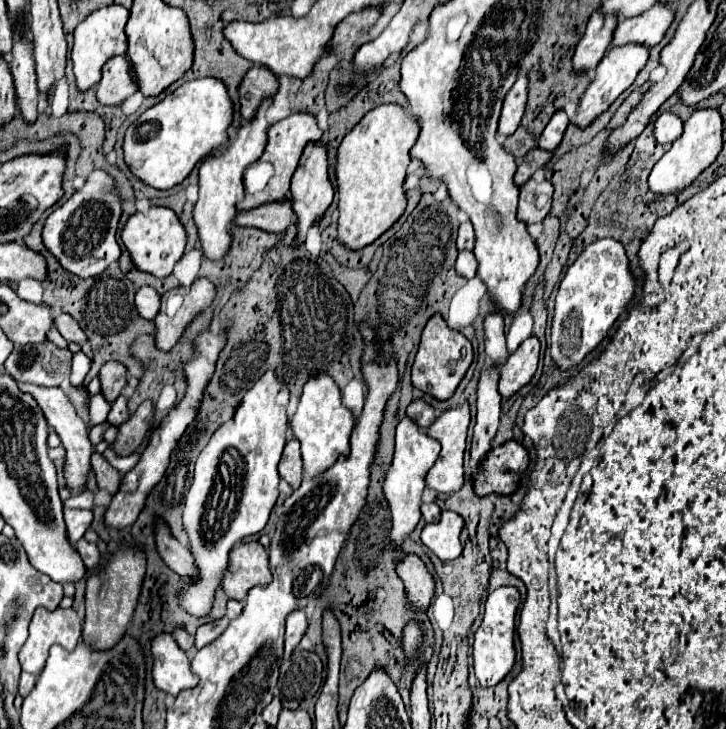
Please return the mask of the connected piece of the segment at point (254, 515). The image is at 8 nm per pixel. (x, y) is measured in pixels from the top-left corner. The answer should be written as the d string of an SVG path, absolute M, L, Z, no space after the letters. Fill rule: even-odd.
M266 372L242 398L232 420L222 424L208 446L200 452L194 468L194 480L186 494L184 506L184 528L190 538L190 550L194 554L196 566L200 570L200 580L190 582L188 590L180 594L182 608L192 616L204 616L210 612L214 602L214 590L220 586L222 574L228 564L228 552L232 546L260 532L272 506L278 498L278 462L284 448L284 434L288 428L286 418L288 408L288 388L274 376ZM236 450L242 458L240 466L232 468L226 462L226 452ZM210 532L210 534L208 534Z

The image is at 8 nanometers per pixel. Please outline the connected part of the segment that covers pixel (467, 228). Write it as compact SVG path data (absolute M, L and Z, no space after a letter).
M470 222L460 224L458 238L456 238L456 248L458 250L472 250L474 248L474 228L472 228Z

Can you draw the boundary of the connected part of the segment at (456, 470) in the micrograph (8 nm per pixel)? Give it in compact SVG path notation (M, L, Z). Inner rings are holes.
M462 404L458 408L450 408L450 410L442 412L442 416L436 418L436 422L426 430L426 434L430 438L436 438L442 444L438 460L434 462L434 466L426 474L426 486L428 488L432 488L436 492L456 492L462 488L462 484L464 484L462 456L464 456L464 448L466 448L468 424L470 424L470 410L468 410L468 404Z

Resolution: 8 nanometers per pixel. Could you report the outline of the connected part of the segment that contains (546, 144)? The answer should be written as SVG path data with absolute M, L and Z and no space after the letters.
M558 110L558 112L550 118L550 122L548 122L548 126L544 128L544 132L540 134L540 138L538 138L538 148L548 150L548 152L556 150L556 146L562 142L562 136L564 136L564 130L566 130L568 124L570 124L570 120L568 120L566 112L564 112L564 110Z

